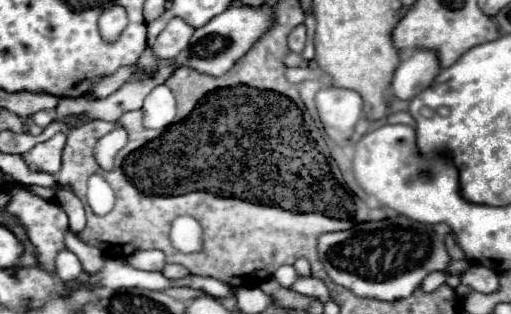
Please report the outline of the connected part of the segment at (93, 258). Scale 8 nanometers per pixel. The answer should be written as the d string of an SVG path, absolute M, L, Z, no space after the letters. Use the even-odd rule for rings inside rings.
M66 229L66 235L64 235L64 245L74 251L84 267L84 271L88 273L94 273L98 269L102 269L104 265L104 255L102 251L98 251L98 247L86 247L86 243L82 243L78 237L74 237L74 233L70 229Z

